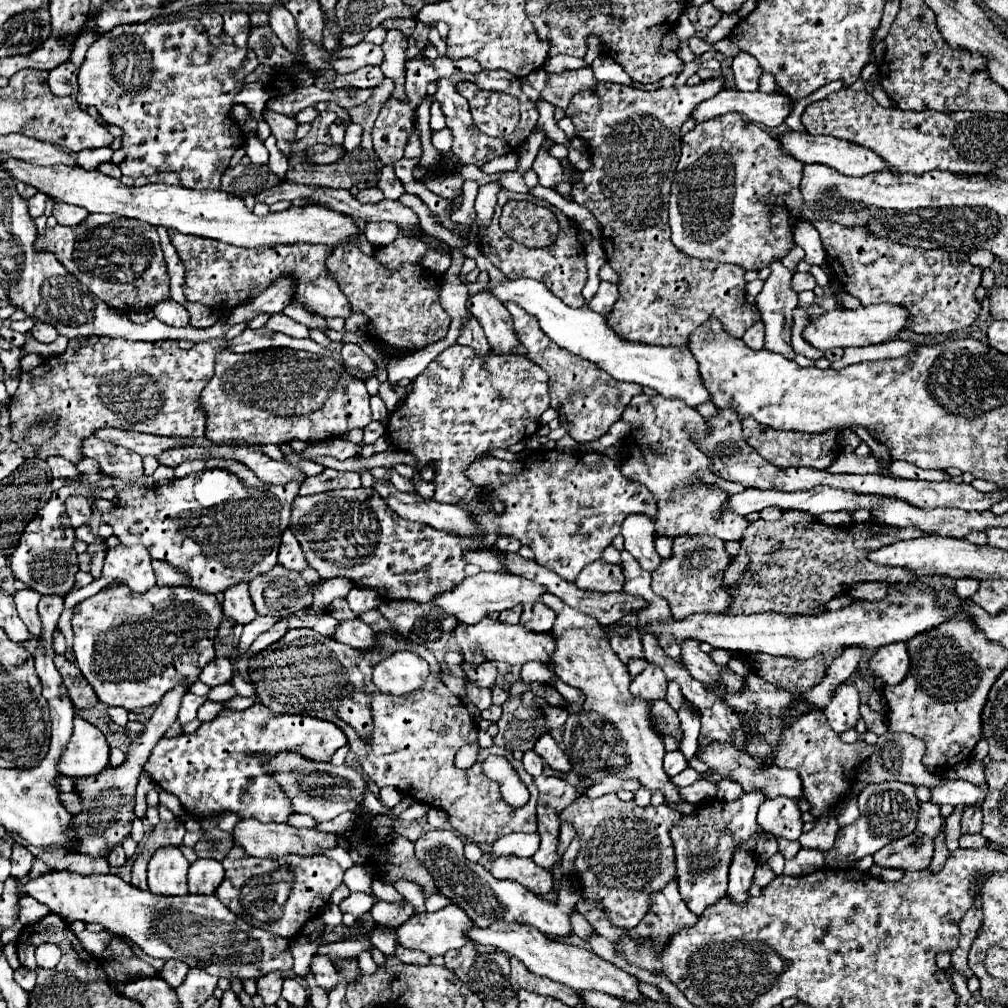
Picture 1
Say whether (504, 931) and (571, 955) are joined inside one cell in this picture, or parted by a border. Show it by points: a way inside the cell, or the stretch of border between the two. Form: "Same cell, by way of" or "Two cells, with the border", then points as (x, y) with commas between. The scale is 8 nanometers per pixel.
Same cell, by way of (537, 950)

